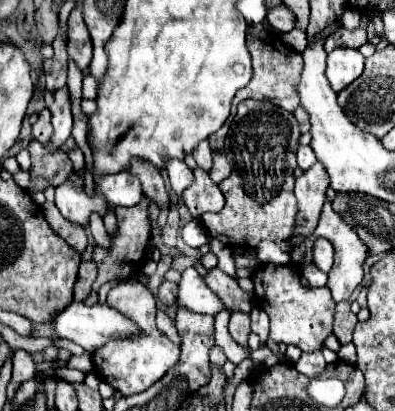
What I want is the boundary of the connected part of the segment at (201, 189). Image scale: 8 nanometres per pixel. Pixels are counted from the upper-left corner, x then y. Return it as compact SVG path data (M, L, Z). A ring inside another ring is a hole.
M195 169L195 181L189 189L183 191L183 201L189 213L197 219L207 211L221 211L225 205L225 197L221 189L211 181L209 173L203 169Z

